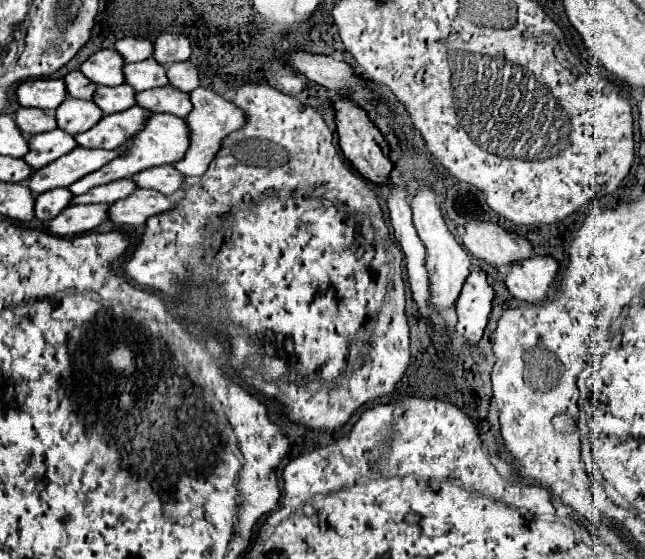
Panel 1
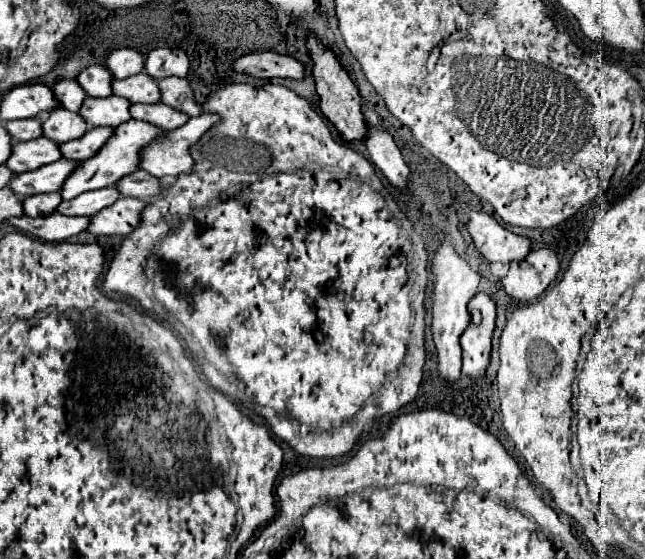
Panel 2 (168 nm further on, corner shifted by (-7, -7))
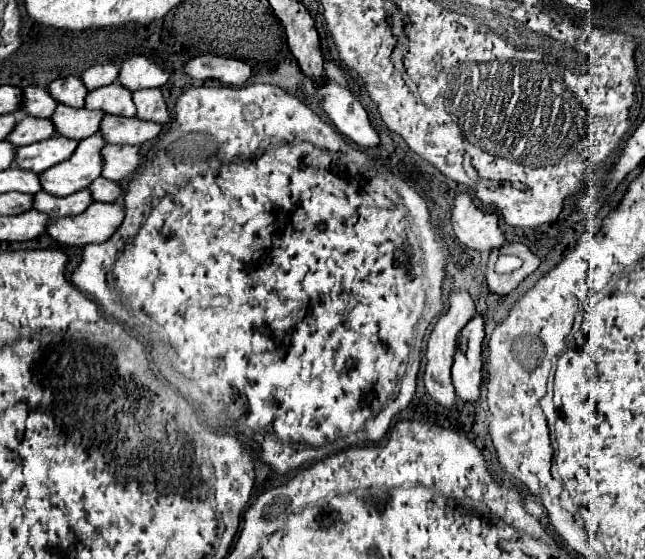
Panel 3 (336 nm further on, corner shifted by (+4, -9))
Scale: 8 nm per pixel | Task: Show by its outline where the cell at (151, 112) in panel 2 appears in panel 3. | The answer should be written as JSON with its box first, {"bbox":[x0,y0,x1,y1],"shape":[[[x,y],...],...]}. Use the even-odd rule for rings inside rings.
{"bbox":[100,115,162,145],"shape":[[[104,115],[100,123],[100,133],[106,143],[116,145],[144,145],[148,141],[154,141],[162,131],[162,125],[142,119],[128,119],[128,117],[116,117],[116,115]]]}

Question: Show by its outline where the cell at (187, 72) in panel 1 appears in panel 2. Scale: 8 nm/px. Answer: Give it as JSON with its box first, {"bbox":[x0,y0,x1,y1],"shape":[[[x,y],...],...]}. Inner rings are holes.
{"bbox":[157,77,201,117],"shape":[[[165,77],[157,83],[161,89],[161,103],[175,107],[189,117],[201,113],[201,105],[197,103],[195,93],[191,89],[191,81],[187,77]]]}

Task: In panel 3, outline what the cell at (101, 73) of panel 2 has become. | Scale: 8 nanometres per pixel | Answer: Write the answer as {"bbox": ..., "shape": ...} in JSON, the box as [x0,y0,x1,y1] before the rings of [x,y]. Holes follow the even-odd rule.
{"bbox":[48,75,88,107],"shape":[[[68,75],[62,79],[56,79],[52,83],[48,83],[48,93],[52,95],[52,99],[56,99],[62,105],[68,107],[84,107],[84,97],[88,93],[88,89],[84,87],[84,83],[80,81],[78,75]]]}

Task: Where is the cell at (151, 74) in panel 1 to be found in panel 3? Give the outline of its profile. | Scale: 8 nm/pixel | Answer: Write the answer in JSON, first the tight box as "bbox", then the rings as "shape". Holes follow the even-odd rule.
{"bbox":[86,83,136,117],"shape":[[[110,83],[106,87],[94,89],[86,95],[86,109],[98,109],[108,115],[134,117],[136,107],[132,103],[132,93],[124,89],[120,83]]]}

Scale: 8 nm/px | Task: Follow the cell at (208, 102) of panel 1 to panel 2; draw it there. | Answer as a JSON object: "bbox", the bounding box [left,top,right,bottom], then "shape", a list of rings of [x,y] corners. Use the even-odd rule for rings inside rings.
{"bbox":[141,113,219,177],"shape":[[[201,113],[199,117],[191,117],[183,127],[167,131],[163,139],[153,141],[141,155],[141,169],[149,171],[155,177],[177,177],[179,173],[189,173],[193,169],[193,161],[191,161],[191,145],[195,145],[195,141],[199,141],[199,137],[205,135],[207,129],[211,129],[213,125],[219,123],[219,117],[215,117],[215,113]]]}

